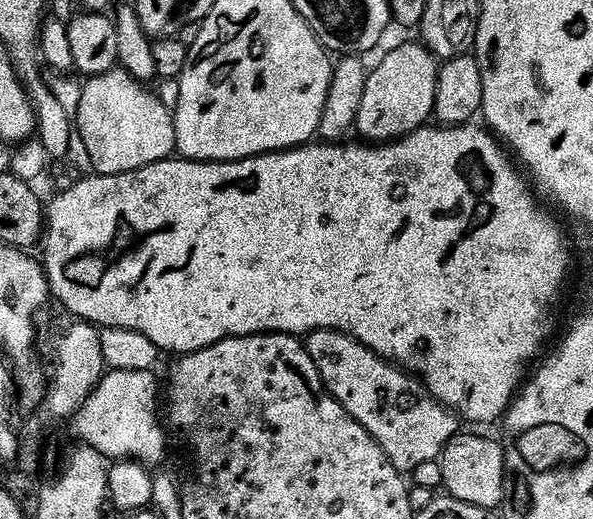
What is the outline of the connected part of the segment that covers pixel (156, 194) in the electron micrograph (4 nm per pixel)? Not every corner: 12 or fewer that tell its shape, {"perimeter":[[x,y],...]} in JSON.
{"perimeter":[[487,126],[89,174],[48,289],[172,357],[340,331],[468,423],[564,227]]}

